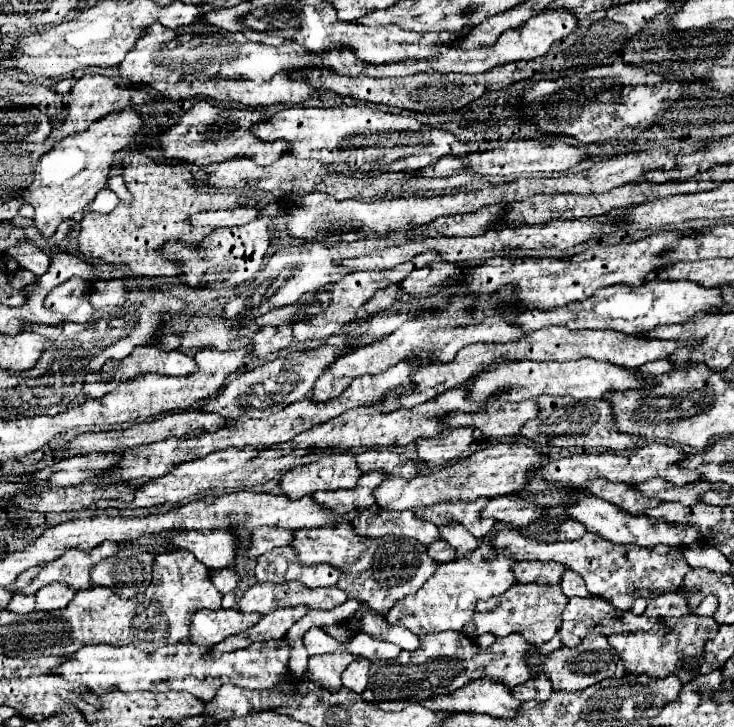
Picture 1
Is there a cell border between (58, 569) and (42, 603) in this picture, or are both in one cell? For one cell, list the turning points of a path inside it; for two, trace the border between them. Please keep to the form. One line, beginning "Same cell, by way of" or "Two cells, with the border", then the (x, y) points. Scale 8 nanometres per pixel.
Two cells, with the border (35, 595), (41, 588), (47, 587), (49, 584), (52, 583), (63, 583), (66, 584), (68, 587), (74, 588), (76, 591)

